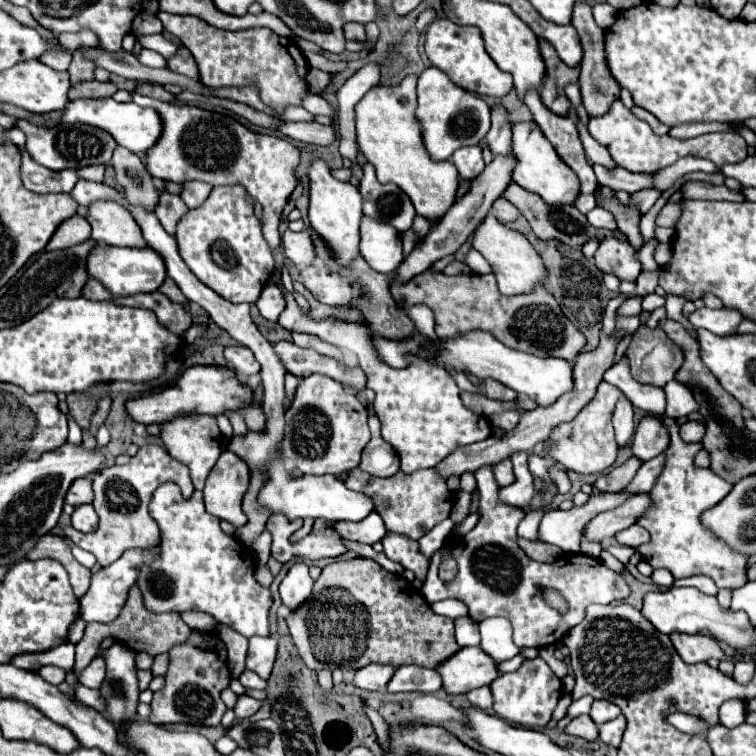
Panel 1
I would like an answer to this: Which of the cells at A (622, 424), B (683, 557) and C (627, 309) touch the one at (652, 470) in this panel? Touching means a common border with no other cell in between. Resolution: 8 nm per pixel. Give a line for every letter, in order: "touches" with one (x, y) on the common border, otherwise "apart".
A: apart
B: touches (660, 473)
C: apart

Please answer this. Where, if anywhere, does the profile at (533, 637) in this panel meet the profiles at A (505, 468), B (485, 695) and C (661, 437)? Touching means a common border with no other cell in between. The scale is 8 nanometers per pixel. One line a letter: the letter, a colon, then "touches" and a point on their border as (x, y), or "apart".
A: touches (496, 478)
B: apart
C: apart

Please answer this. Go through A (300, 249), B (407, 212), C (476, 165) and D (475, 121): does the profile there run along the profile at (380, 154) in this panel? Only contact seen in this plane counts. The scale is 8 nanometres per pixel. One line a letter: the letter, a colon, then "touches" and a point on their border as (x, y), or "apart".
A: apart
B: touches (394, 184)
C: touches (456, 168)
D: touches (421, 127)

